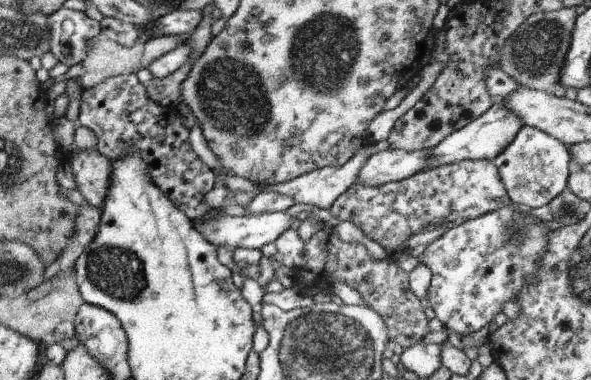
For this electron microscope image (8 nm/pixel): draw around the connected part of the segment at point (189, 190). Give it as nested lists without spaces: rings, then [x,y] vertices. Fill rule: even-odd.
[[[132,73],[130,75],[121,75],[104,80],[101,84],[94,88],[84,89],[82,94],[82,104],[80,104],[80,116],[77,125],[88,128],[94,132],[97,140],[96,149],[100,154],[106,156],[110,161],[124,158],[128,154],[130,148],[138,148],[142,162],[146,162],[146,170],[148,176],[152,180],[152,184],[166,194],[166,198],[170,200],[178,210],[184,212],[192,222],[194,220],[202,220],[202,218],[214,218],[214,216],[224,216],[226,212],[223,206],[220,208],[211,208],[203,201],[204,196],[212,191],[215,186],[215,174],[204,164],[200,157],[192,150],[189,142],[189,130],[180,120],[177,106],[163,106],[151,100],[146,93],[145,85],[140,84],[137,76]]]

